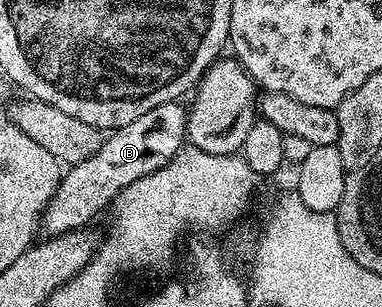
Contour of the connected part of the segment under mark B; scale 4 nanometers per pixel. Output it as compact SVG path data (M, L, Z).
M174 102L155 106L147 110L147 114L135 118L135 122L112 129L94 156L72 165L62 175L51 202L41 215L40 231L46 237L61 236L64 232L74 232L76 228L92 225L92 220L112 205L122 189L171 162L171 158L186 143L186 119L186 105Z

